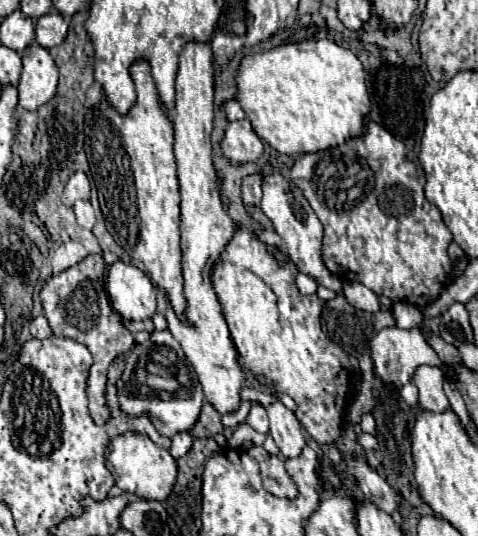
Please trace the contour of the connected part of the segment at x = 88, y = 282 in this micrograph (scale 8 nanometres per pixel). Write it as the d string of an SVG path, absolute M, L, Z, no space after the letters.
M88 255L78 265L54 275L40 291L44 315L58 337L70 337L86 345L94 357L88 377L88 401L90 401L90 415L96 425L104 425L110 419L108 403L106 403L106 373L110 363L130 351L134 347L134 339L128 329L122 325L122 317L114 313L110 307L106 289L104 289L104 259L102 255Z

